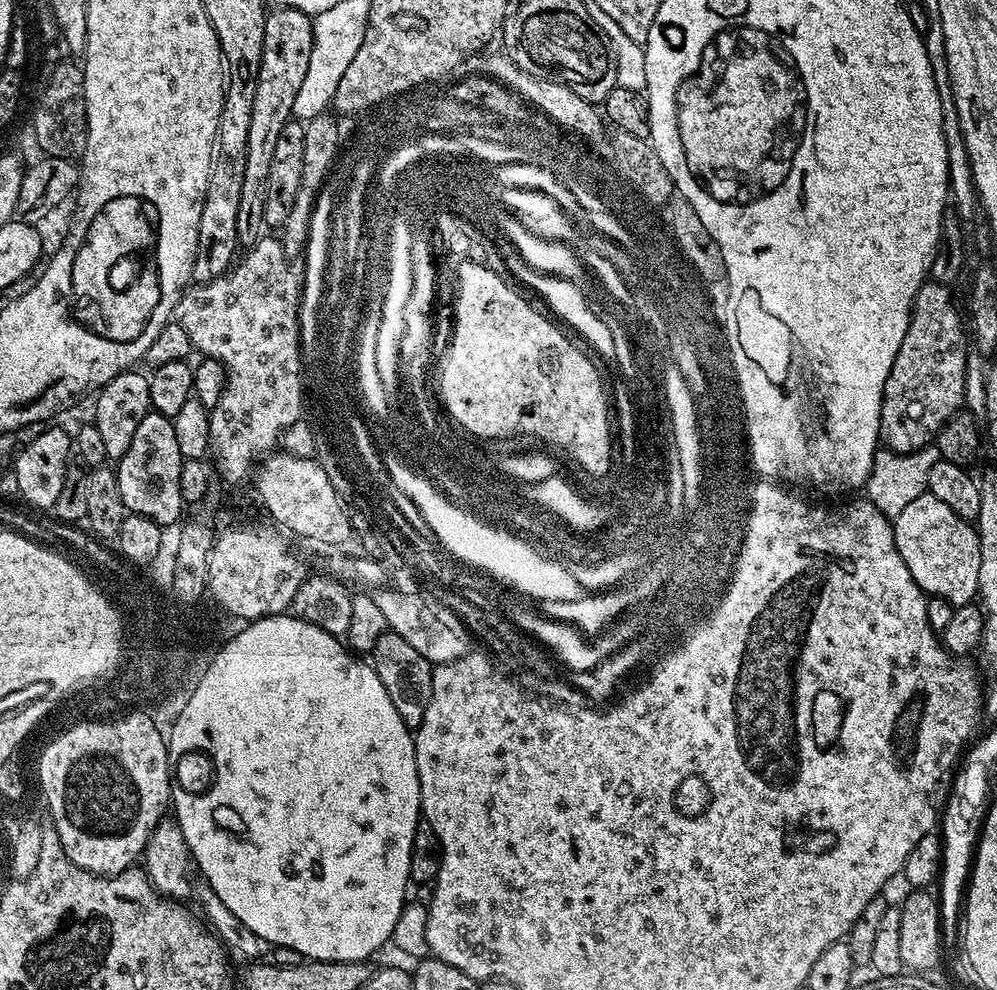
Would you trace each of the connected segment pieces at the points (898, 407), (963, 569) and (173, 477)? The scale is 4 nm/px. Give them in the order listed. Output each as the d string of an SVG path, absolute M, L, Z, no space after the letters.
M925 282L916 295L906 338L902 338L894 366L890 366L884 387L884 400L880 403L879 443L889 452L917 452L920 448L929 447L944 423L965 407L964 387L968 384L970 336L966 331L965 317L964 320L960 317L960 312L952 301L952 291L949 285Z
M929 494L914 498L902 514L895 516L892 533L906 570L929 597L944 599L953 606L971 604L977 599L980 535L945 502Z
M148 412L146 418L138 422L130 450L126 450L114 468L118 494L122 494L125 509L133 516L145 516L161 526L174 523L180 511L186 508L182 490L178 490L178 474L182 474L184 461L182 450L178 450L178 438L174 438L171 419L160 412Z

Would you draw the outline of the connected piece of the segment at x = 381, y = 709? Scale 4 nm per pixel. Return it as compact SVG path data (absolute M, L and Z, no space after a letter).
M294 615L289 620L282 620L279 616L273 616L270 620L264 620L264 625L250 629L245 636L240 636L240 640L236 644L232 644L232 649L224 652L221 660L216 660L216 668L208 671L207 682L199 681L197 689L194 690L189 702L182 714L179 714L178 720L174 723L174 732L168 741L168 759L176 762L183 756L189 756L192 759L192 768L196 772L200 772L207 766L208 760L212 763L212 768L216 773L212 776L208 788L202 781L196 780L196 776L192 772L176 772L174 776L175 783L172 786L171 807L176 808L174 819L176 824L182 830L182 838L186 838L186 846L188 854L192 857L198 872L204 875L203 883L207 887L212 888L214 894L218 896L226 904L228 910L238 918L243 926L250 929L259 938L261 942L268 946L290 946L290 950L298 950L298 954L302 954L308 960L329 960L330 962L365 962L371 961L371 956L379 950L383 944L387 945L394 934L394 922L398 922L398 914L402 914L408 888L410 889L410 846L414 846L414 830L422 822L422 813L420 811L420 783L418 782L418 766L416 765L416 742L413 733L404 725L404 719L398 714L398 710L394 710L394 702L390 702L390 694L386 694L386 690L380 687L380 679L374 671L371 663L356 664L357 657L350 654L349 649L345 647L339 639L328 636L324 631L313 633L307 626L298 626L295 624Z

